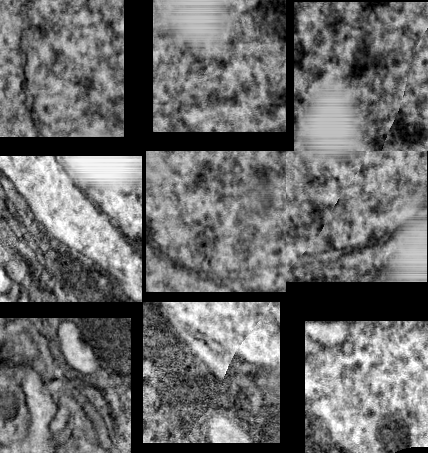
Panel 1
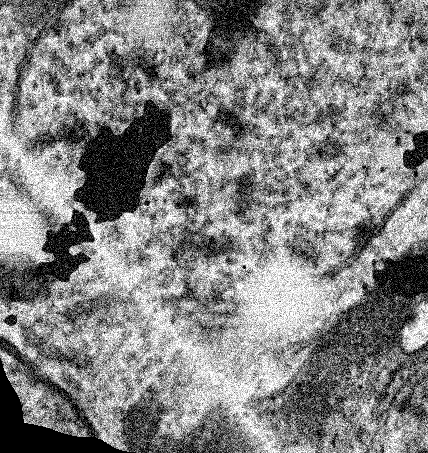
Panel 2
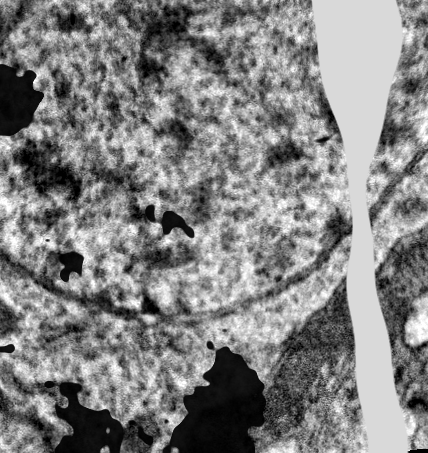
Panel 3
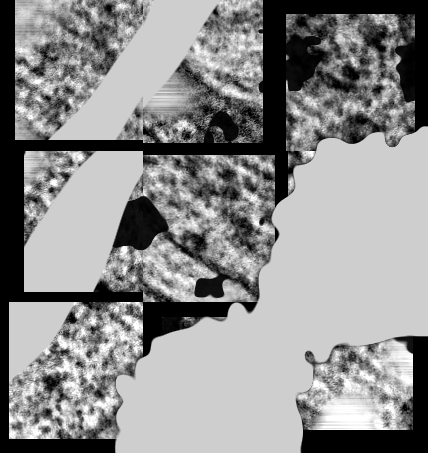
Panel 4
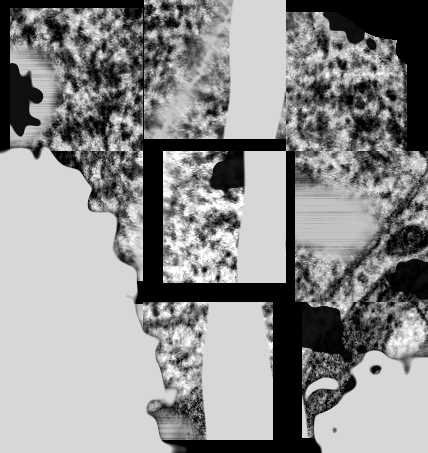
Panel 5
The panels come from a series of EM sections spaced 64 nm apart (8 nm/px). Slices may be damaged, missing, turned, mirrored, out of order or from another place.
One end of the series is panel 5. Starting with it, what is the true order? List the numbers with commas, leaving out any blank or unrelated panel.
5, 3, 2, 1, 4

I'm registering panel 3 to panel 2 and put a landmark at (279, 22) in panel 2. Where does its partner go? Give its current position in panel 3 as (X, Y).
(219, 29)

